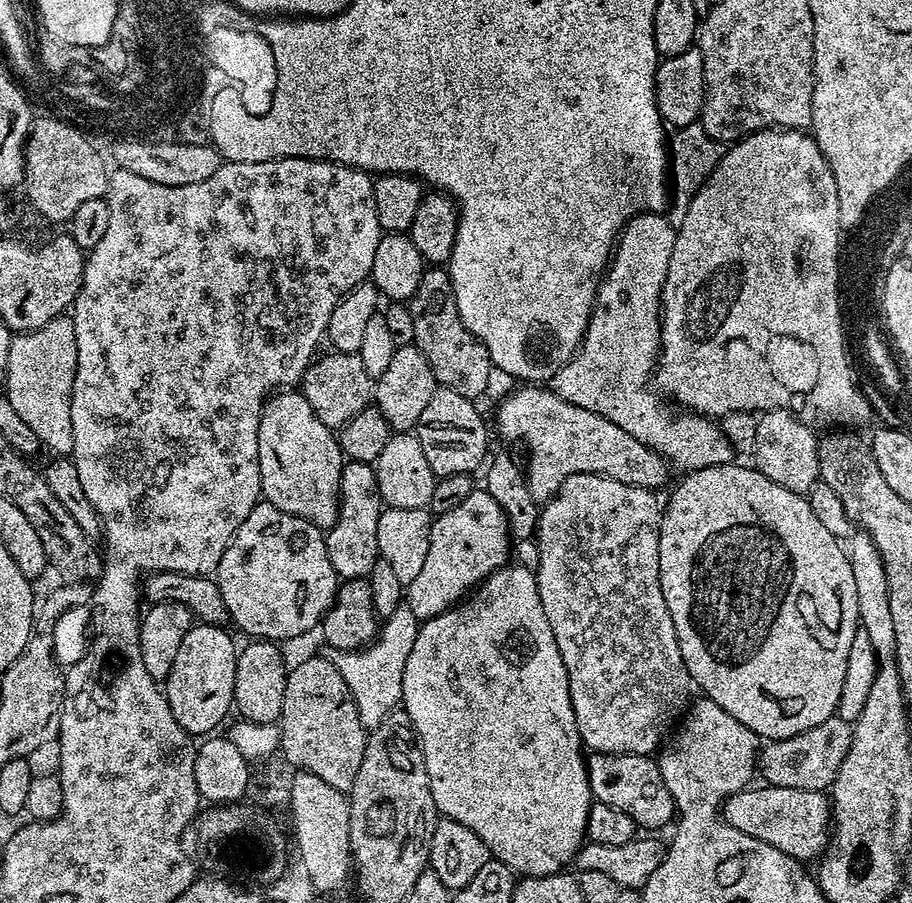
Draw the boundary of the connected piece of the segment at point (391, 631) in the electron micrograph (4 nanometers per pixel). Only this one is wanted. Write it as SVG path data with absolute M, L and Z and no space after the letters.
M403 602L391 617L383 621L376 639L367 648L359 652L342 652L335 657L335 666L346 678L346 686L350 686L350 694L358 706L360 721L365 729L377 728L391 712L397 711L401 703L402 670L406 670L406 658L410 658L419 629L414 610Z

